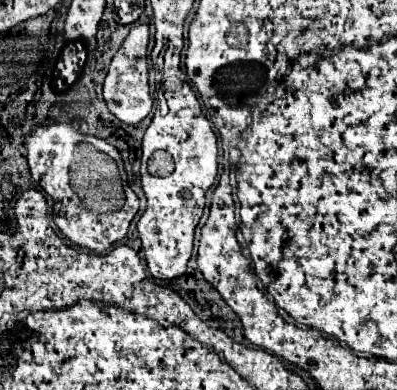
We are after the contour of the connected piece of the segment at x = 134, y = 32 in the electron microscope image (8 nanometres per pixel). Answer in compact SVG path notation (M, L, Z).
M137 24L127 34L125 42L113 56L107 78L103 82L103 98L107 102L107 108L125 124L139 124L151 110L153 100L149 94L149 76L147 76L147 42L149 42L149 26Z

